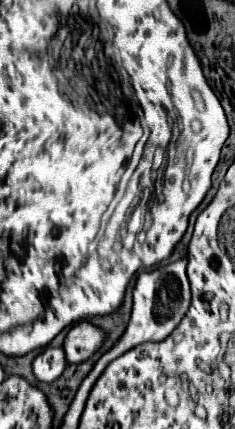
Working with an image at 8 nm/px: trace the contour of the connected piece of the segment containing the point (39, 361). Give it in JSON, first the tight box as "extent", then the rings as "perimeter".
{"extent":[33,348,65,382],"perimeter":[[[45,348],[33,360],[33,374],[39,382],[53,382],[61,376],[65,366],[65,354],[61,352],[61,348]]]}

